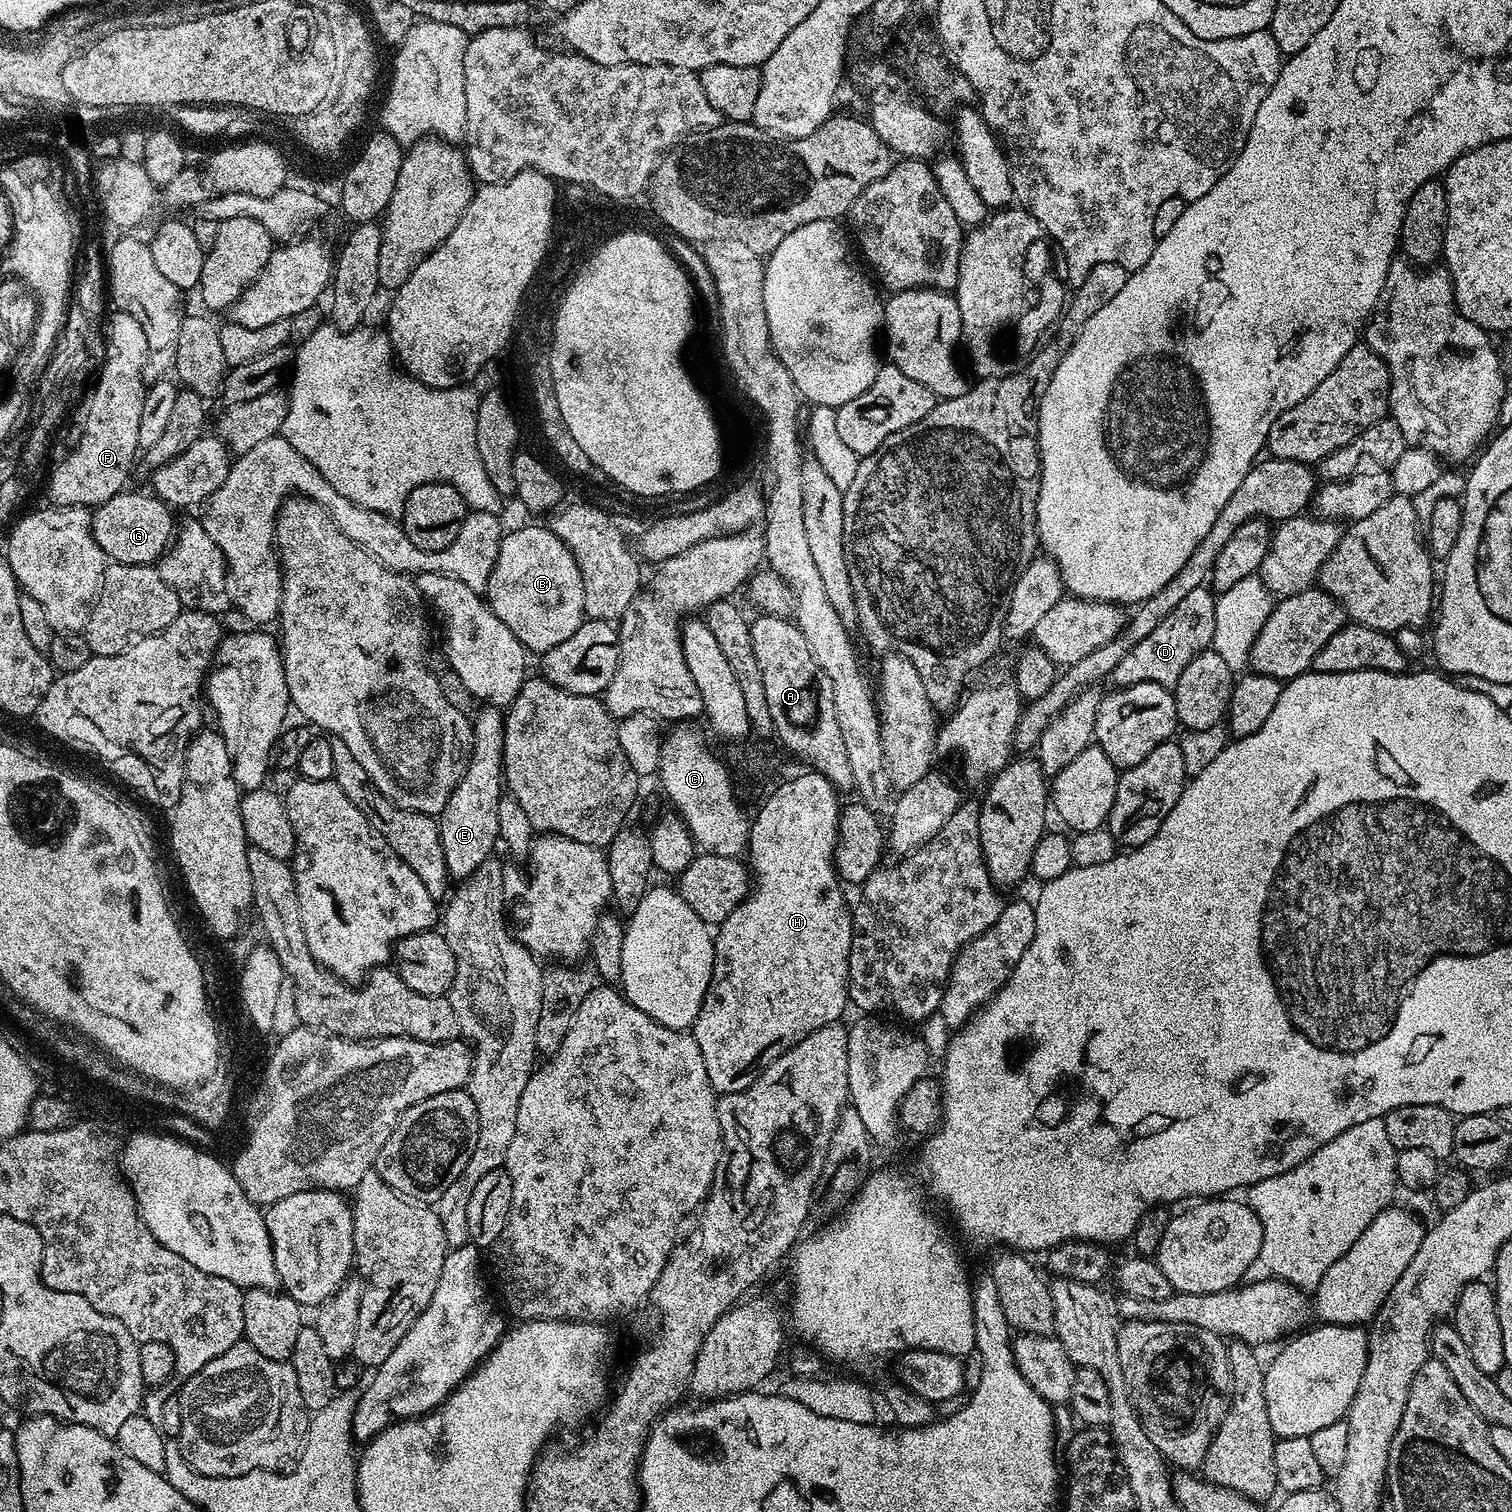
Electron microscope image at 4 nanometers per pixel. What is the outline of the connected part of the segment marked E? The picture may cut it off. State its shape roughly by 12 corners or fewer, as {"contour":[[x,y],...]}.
{"contour":[[504,712],[471,717],[468,765],[438,817],[456,882],[500,839]]}

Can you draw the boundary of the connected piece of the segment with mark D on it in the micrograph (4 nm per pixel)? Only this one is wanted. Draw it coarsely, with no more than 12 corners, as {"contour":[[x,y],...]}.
{"contour":[[1195,588],[1110,677],[1171,689],[1211,649],[1216,596]]}

